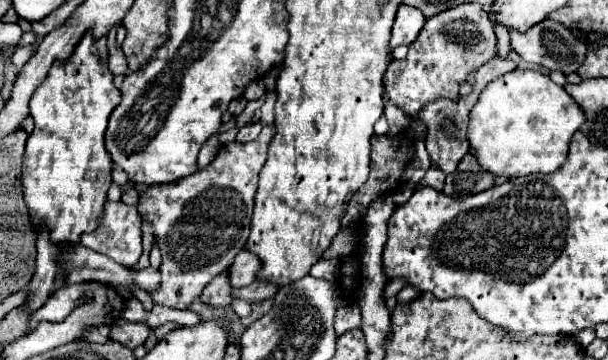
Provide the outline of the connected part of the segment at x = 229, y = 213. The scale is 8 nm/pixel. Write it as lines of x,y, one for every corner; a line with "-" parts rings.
269,125
251,143
229,143
205,169
183,177
183,181
149,185
139,197
137,211
153,227
163,257
159,267
161,287
153,295
153,303
187,309
211,277
231,267
249,237
257,175
267,159
267,145
273,133
275,129

